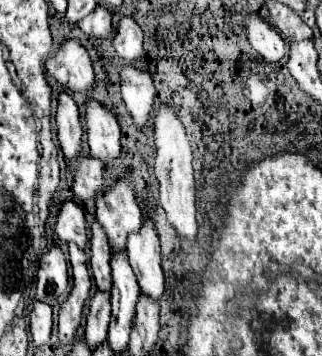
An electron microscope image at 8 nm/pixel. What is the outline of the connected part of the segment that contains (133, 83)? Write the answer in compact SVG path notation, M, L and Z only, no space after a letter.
M124 66L120 70L120 84L122 84L122 98L138 126L144 126L150 120L150 112L154 106L154 84L148 72L136 66Z

